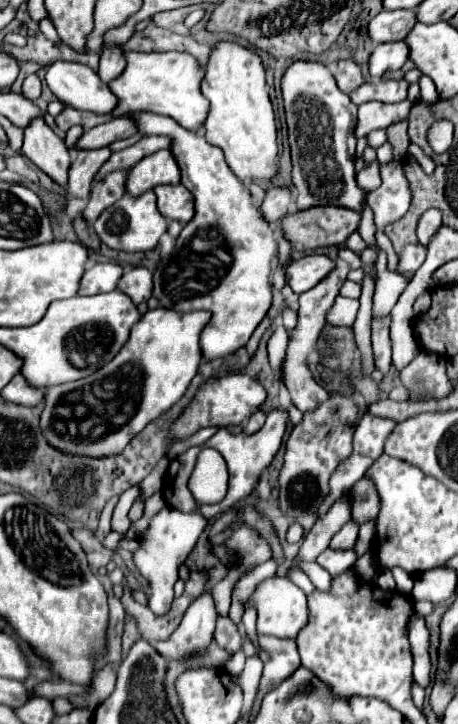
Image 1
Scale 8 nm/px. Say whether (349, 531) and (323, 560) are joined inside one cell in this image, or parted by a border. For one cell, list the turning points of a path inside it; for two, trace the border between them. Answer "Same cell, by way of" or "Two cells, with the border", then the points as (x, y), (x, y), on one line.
Two cells, with the border (329, 547), (338, 550), (347, 550), (355, 547)

